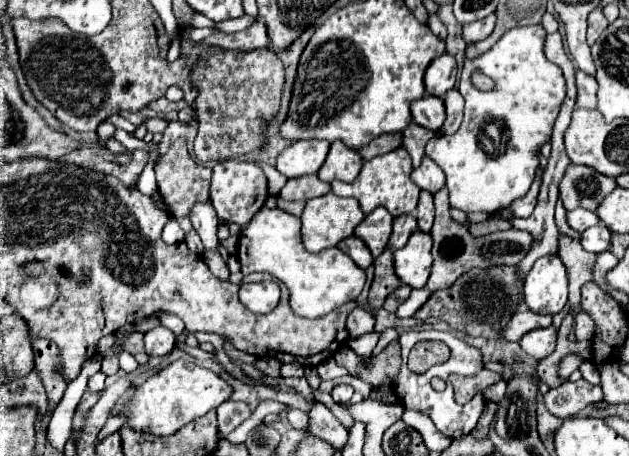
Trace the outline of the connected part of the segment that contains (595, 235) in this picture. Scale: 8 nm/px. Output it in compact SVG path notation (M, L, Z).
M596 225L596 227L590 227L582 233L580 237L580 243L586 251L590 249L596 249L592 253L604 253L610 249L610 241L612 241L612 233L610 229L606 229L604 225Z

